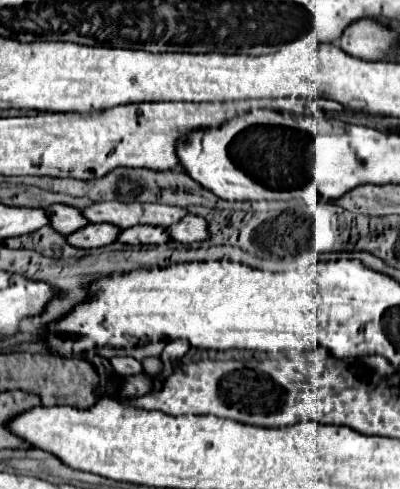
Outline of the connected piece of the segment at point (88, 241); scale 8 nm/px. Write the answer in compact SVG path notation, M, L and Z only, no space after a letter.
M93 223L67 235L67 243L77 249L97 249L113 243L117 235L119 235L117 227L111 227L109 223Z

